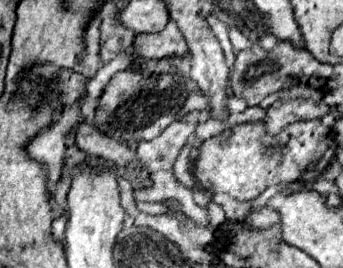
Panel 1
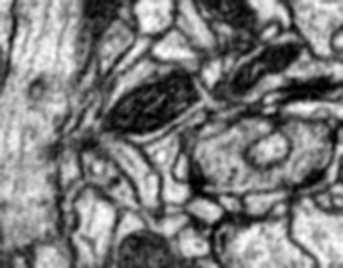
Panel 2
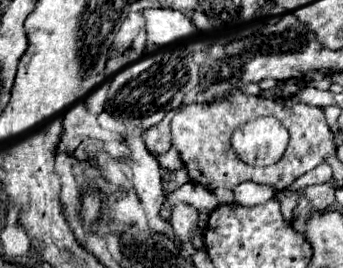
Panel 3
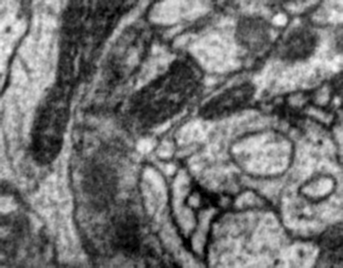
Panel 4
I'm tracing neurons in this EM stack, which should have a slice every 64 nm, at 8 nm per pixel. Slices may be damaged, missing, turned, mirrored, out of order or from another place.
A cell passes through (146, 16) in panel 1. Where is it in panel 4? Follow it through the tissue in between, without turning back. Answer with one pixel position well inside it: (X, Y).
(174, 10)

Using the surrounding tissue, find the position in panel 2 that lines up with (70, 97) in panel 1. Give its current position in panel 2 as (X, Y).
(69, 99)

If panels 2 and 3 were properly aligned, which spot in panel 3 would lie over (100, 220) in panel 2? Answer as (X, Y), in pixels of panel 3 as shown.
(93, 203)

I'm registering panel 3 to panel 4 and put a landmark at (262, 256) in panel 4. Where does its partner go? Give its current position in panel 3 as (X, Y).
(258, 247)

